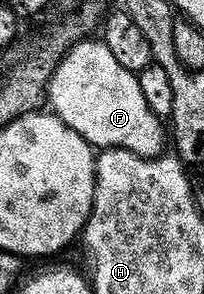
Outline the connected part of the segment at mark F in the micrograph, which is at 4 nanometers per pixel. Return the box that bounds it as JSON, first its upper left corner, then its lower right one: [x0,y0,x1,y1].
[47,38,165,158]

